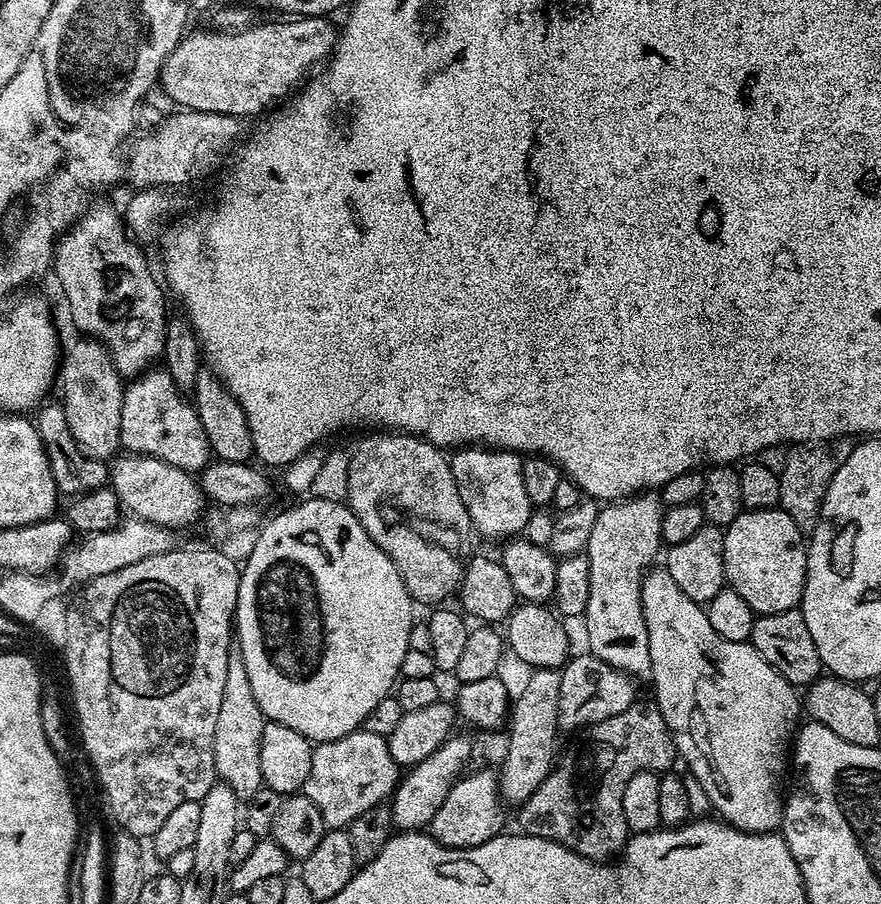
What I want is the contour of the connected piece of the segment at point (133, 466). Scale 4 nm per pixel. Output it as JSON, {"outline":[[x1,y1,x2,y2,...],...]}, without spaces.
{"outline":[[151,454,117,455,110,464,112,465,112,481,110,481,110,487,112,491,115,492,116,497,119,498,121,505,123,505,127,511,128,508,132,511,129,513,131,513,135,519,154,522,163,528,181,530,180,528,190,527,191,524,203,514,206,497,204,495,204,489,200,487,195,479,191,480,182,469,175,468,172,464,175,463]]}

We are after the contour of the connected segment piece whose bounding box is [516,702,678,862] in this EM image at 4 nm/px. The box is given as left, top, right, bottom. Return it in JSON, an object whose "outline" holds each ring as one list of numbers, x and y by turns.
{"outline":[[634,702,626,706,626,710,622,710,622,714,614,714,614,718,589,724,581,735,585,736,577,742,572,756,561,755,555,761,547,778,530,794,525,804,519,805,517,812,520,813,517,814,516,820,520,823,519,831,523,835,556,840,572,852,577,852,593,862,611,861,623,849,630,839,626,814,622,814,622,790,626,790,626,782,630,782,630,778,634,778,634,774,639,772,663,774,678,760,672,734,668,731,659,708,652,702,640,703]]}

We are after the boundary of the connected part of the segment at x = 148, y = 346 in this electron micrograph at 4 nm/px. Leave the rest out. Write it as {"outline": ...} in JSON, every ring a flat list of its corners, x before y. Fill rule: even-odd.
{"outline":[[93,203,91,207,89,207,87,211,85,211,84,215,81,216,80,219,77,220,76,223,73,224,72,227,69,228,67,232,63,233,63,235,59,237,58,243,55,245,54,248,54,273,56,272,57,278,60,279,60,288,62,291,64,291,65,298,68,299,68,312,70,315,72,315,73,322,76,323,77,326,80,327,81,330,85,332,85,334,83,335,85,337,91,338,93,341,100,341,100,343,103,344,105,348,108,349,109,354,112,356,113,364,120,372,121,376,123,376,124,378,139,378,143,376,145,372,149,371,149,369,151,369,153,365,155,365,152,364,155,362,155,360,156,362,159,361,161,357,163,357,164,355,164,340,167,338,167,326,168,321,170,319,170,312,168,312,167,306,164,305,164,296,166,297,166,292,165,289,162,287,161,281,158,279,158,276,157,276,158,281,156,281,156,276,154,273,152,273,152,268,150,265,148,265,147,258,144,257,143,250,145,251,145,249,141,247,141,245,137,243,137,241,133,239,133,237,130,235,129,229,126,227,126,220,125,217,122,215,121,209,119,212,119,210,116,209,115,206,112,204,96,204,96,205,95,204,96,203]]}

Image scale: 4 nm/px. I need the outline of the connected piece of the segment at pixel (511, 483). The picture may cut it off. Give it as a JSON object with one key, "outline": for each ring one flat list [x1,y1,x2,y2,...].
{"outline":[[464,446,451,453,450,463,458,494,462,494,462,502,477,533,512,538,525,531,534,506,526,494,526,486,522,486,524,462,517,453,491,446]]}

